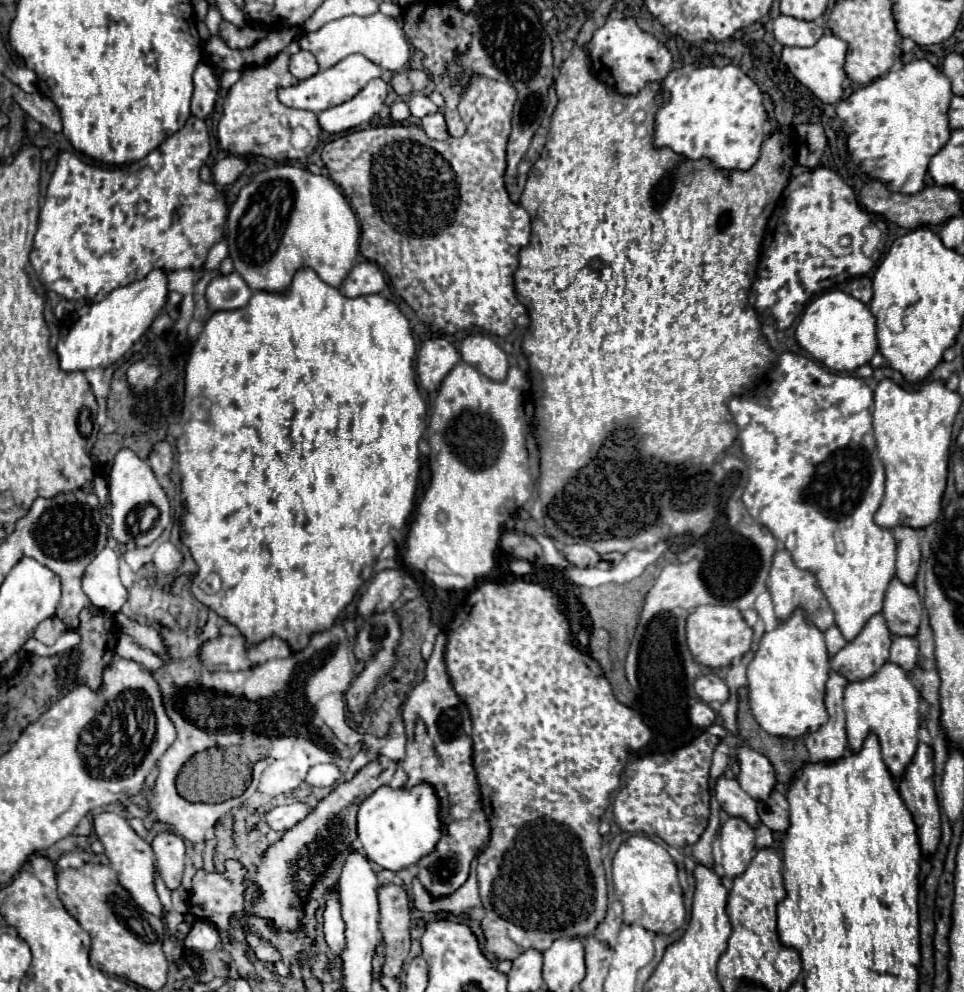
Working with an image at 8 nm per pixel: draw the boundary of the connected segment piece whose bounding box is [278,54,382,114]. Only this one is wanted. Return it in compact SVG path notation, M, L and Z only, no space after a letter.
M350 54L348 58L344 58L342 62L338 62L336 66L332 66L328 70L320 70L318 74L314 74L308 80L298 82L296 86L282 88L278 92L278 98L280 98L282 104L286 104L290 108L310 110L314 114L320 114L326 108L344 104L346 100L352 100L372 78L380 78L380 76L382 76L382 70L374 62L370 62L366 56L362 56L362 54Z

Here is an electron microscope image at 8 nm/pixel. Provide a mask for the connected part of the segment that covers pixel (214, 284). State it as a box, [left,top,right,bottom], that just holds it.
[206,272,252,312]

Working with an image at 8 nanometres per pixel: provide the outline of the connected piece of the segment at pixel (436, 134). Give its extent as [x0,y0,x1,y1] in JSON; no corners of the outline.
[422,112,448,140]

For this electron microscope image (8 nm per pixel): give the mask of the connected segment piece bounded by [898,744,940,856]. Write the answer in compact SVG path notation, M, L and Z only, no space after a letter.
M918 744L918 750L914 754L912 764L906 768L904 778L898 782L898 792L906 804L906 808L910 810L914 824L916 824L916 832L918 832L918 842L920 842L920 850L924 856L932 856L938 848L940 842L940 808L938 808L938 800L936 800L936 792L934 792L934 782L932 782L932 774L934 774L934 766L932 766L932 748L926 744Z

